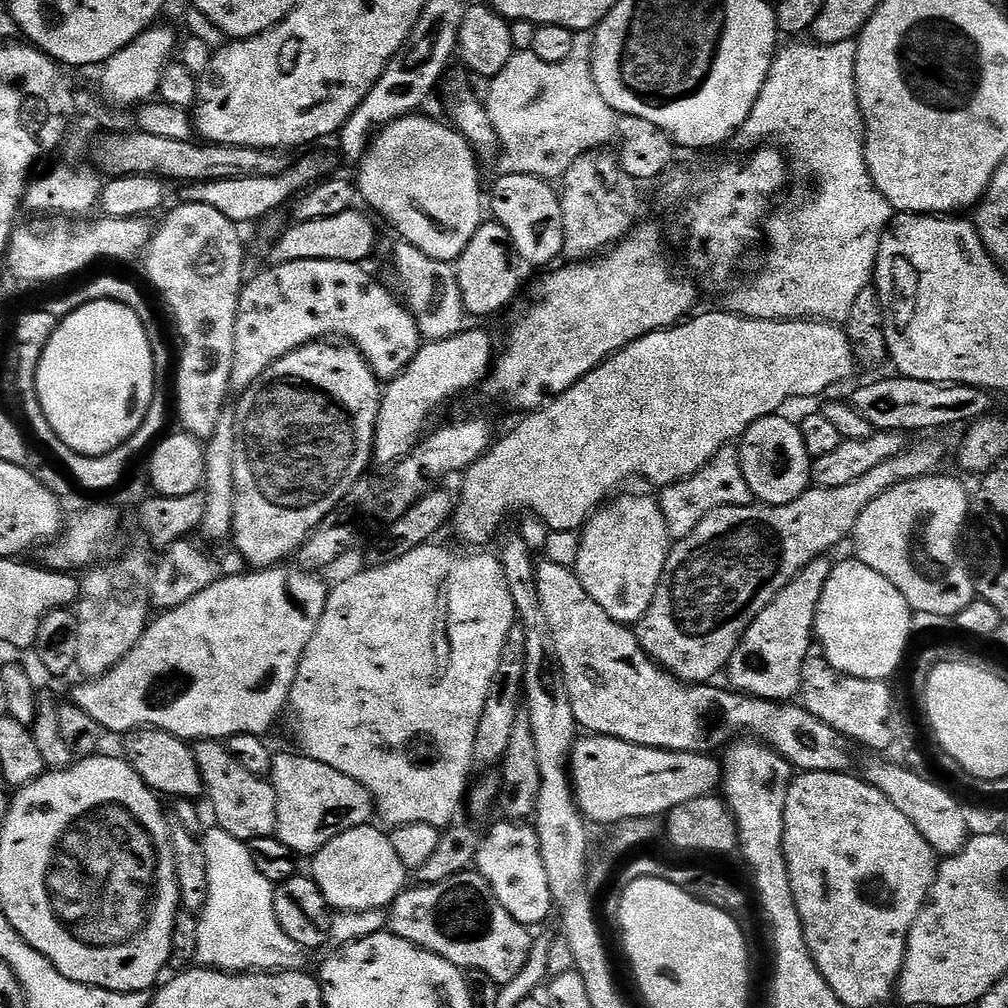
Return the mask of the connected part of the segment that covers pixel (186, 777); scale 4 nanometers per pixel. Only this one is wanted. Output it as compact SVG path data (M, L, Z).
M133 728L123 737L123 759L146 782L146 786L161 797L196 800L205 795L202 774L196 765L195 751L174 734L157 728Z

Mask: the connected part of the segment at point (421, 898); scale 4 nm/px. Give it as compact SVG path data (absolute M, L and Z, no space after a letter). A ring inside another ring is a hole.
M475 870L446 878L446 882L405 888L387 909L386 928L398 938L446 958L446 962L450 962L455 968L486 974L497 986L510 982L510 978L514 978L518 970L526 966L526 958L530 954L534 939L533 933L528 933L531 931L525 925L506 914L502 902L498 902L490 886Z

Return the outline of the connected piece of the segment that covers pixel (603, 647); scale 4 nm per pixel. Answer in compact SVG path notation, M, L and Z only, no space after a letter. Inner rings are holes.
M547 558L541 559L536 564L536 585L538 602L542 606L542 614L546 614L546 626L550 630L552 652L556 655L556 663L560 665L560 676L564 679L566 694L570 698L570 710L574 710L577 725L585 733L618 738L622 742L661 748L667 752L705 754L723 749L733 738L751 738L773 748L787 762L789 769L797 773L849 771L849 745L844 737L826 726L822 718L814 718L814 714L810 714L803 704L745 696L743 692L727 687L715 688L717 685L712 682L686 684L676 679L645 654L629 625L619 624L610 618L610 614L606 614L606 610L602 610L602 606L598 606L590 594L586 594L572 568L560 566Z

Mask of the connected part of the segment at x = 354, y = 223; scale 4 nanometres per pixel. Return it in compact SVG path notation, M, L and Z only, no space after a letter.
M349 210L342 214L334 214L334 218L314 218L314 222L301 220L292 222L292 225L273 242L271 263L285 264L311 260L351 264L364 262L372 252L372 235L376 232L377 221L367 211L364 211L365 213L356 211Z

